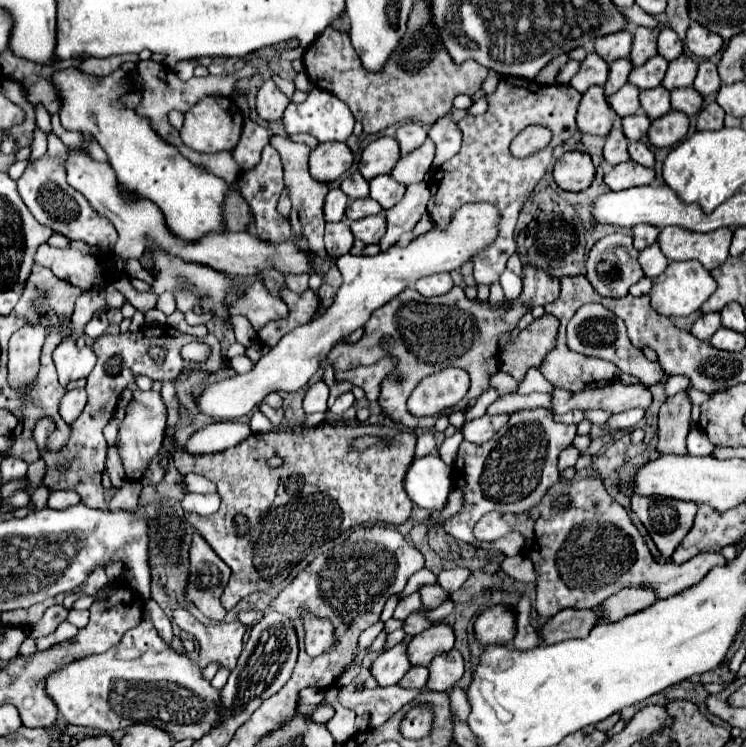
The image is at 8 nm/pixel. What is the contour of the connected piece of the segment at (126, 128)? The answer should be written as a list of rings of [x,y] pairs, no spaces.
[[[76,67],[56,71],[50,79],[60,89],[62,127],[90,133],[108,153],[120,187],[124,191],[136,191],[156,203],[172,233],[182,235],[184,239],[200,239],[210,231],[224,231],[220,205],[228,191],[226,181],[194,167],[178,153],[178,149],[168,147],[168,143],[150,129],[146,119],[140,119],[132,109],[124,109],[118,103],[118,97],[128,91],[126,77],[128,75],[122,69],[106,77],[84,75]]]

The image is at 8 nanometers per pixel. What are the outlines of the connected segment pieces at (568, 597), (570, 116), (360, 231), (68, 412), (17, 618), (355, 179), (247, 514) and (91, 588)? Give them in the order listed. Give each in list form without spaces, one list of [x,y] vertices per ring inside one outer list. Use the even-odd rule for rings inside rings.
[[[598,477],[582,481],[558,481],[546,491],[540,503],[520,515],[486,513],[476,523],[474,537],[478,541],[492,543],[510,531],[518,531],[526,539],[522,551],[534,563],[538,573],[536,611],[546,619],[568,607],[598,607],[602,601],[630,585],[648,585],[658,593],[658,599],[666,599],[700,583],[710,569],[728,563],[722,553],[698,553],[682,565],[656,563],[626,509],[614,501]],[[562,493],[572,497],[572,505],[568,511],[558,513],[552,509],[552,503]]]
[[[502,77],[496,93],[486,95],[488,111],[484,115],[468,115],[458,121],[462,129],[462,149],[448,159],[432,177],[432,197],[428,201],[428,213],[436,221],[440,229],[448,229],[454,213],[466,203],[492,203],[500,211],[498,237],[488,243],[480,253],[472,257],[474,263],[474,279],[476,283],[490,285],[498,281],[500,273],[506,267],[508,257],[516,251],[514,247],[514,227],[518,215],[534,191],[534,185],[544,177],[548,165],[552,163],[552,149],[564,143],[568,137],[576,133],[576,111],[580,103],[580,93],[576,93],[570,85],[538,85],[536,81],[526,79],[508,79]],[[528,125],[546,125],[552,129],[552,143],[526,159],[516,159],[510,153],[512,139]]]
[[[380,211],[378,215],[354,221],[350,223],[350,229],[356,239],[364,243],[378,243],[380,237],[386,233],[386,213]]]
[[[84,389],[66,391],[62,401],[60,401],[60,415],[62,415],[62,419],[66,423],[72,423],[80,415],[84,405],[86,405],[86,391]]]
[[[46,599],[46,601],[42,601],[30,609],[6,611],[6,613],[2,613],[2,625],[6,625],[6,627],[10,627],[10,625],[22,625],[22,627],[34,625],[50,605],[54,605],[54,599]]]
[[[352,173],[350,177],[346,177],[346,179],[340,183],[340,189],[342,189],[350,199],[368,197],[368,181],[364,181],[360,173]]]
[[[318,425],[304,429],[300,435],[292,431],[282,433],[252,433],[248,439],[230,447],[222,453],[210,455],[192,455],[188,451],[172,453],[176,469],[182,473],[198,473],[210,479],[218,487],[222,499],[220,509],[208,517],[198,513],[186,513],[188,523],[200,531],[216,555],[232,569],[230,581],[220,597],[224,609],[232,609],[242,597],[254,591],[266,591],[280,585],[292,565],[298,565],[312,547],[320,547],[330,539],[336,539],[342,531],[362,525],[368,521],[382,521],[388,525],[400,525],[410,517],[412,501],[404,491],[404,475],[414,459],[416,433],[400,431],[396,427],[380,425]],[[364,435],[390,435],[394,439],[392,447],[372,445],[364,451],[354,449],[354,441]],[[280,457],[284,463],[274,469],[268,465],[268,459]]]
[[[98,567],[98,569],[88,577],[88,581],[84,583],[84,587],[82,587],[80,591],[84,591],[86,595],[94,595],[94,593],[98,593],[106,583],[108,583],[106,571],[104,571],[104,567]]]

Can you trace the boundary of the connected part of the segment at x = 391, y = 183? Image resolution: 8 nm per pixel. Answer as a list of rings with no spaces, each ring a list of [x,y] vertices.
[[[382,175],[370,181],[370,197],[376,199],[382,209],[390,209],[402,201],[406,193],[406,185],[398,183],[392,175]]]

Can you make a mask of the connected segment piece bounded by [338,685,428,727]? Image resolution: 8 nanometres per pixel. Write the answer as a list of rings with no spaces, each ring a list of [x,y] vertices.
[[[392,685],[392,687],[378,687],[378,689],[364,689],[360,693],[356,691],[346,691],[340,689],[340,705],[356,711],[358,715],[362,713],[370,713],[370,725],[378,727],[382,725],[392,713],[396,713],[398,709],[402,709],[406,703],[412,703],[420,693],[424,693],[428,689],[416,691],[416,689],[404,689],[400,685]]]

